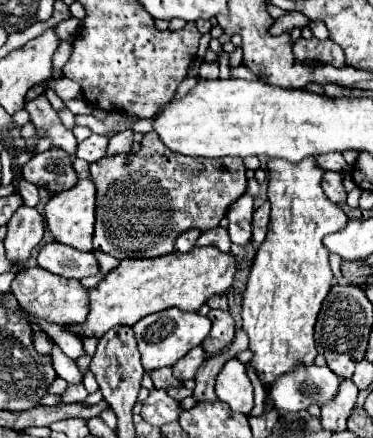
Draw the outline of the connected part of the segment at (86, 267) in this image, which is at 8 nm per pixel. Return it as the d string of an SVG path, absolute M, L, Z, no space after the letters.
M61 243L45 245L37 255L37 263L43 269L69 279L83 279L99 273L99 263L93 253L83 253Z

